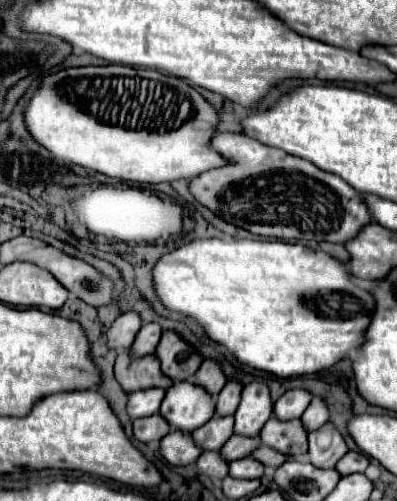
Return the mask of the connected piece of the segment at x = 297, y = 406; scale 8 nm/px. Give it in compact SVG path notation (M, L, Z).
M302 388L288 390L276 400L274 418L280 418L280 420L300 418L302 412L308 408L310 400L312 400L312 394L308 390L302 390Z

